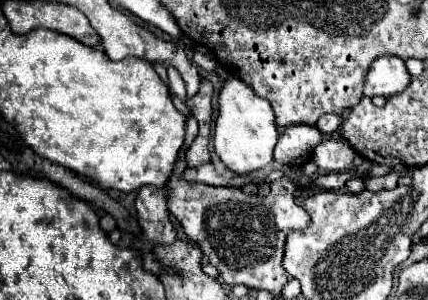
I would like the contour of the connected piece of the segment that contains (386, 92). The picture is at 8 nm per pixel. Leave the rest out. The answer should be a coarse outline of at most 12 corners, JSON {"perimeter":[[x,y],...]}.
{"perimeter":[[398,56],[372,62],[366,96],[394,96],[412,76]]}

